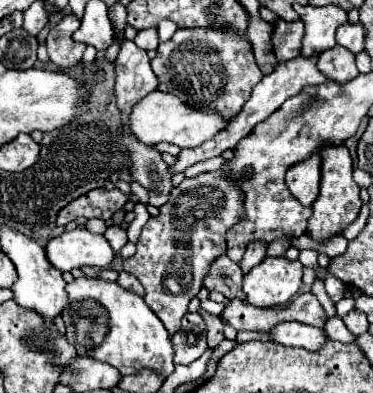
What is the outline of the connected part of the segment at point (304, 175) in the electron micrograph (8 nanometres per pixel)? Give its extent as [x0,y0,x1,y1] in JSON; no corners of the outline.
[285,154,321,206]

